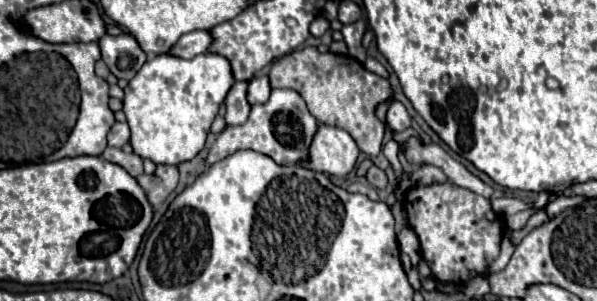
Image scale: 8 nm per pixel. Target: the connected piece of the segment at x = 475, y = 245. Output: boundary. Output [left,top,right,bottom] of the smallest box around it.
[404,182,504,284]

